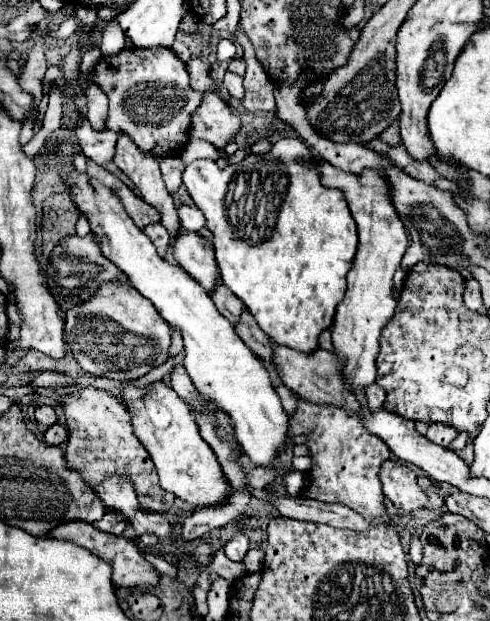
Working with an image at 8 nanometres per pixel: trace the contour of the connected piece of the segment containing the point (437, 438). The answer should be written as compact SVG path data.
M435 423L435 425L429 425L425 437L429 441L433 441L435 445L441 445L441 447L449 447L449 443L457 437L457 431L455 429L445 429L445 425L441 423Z

